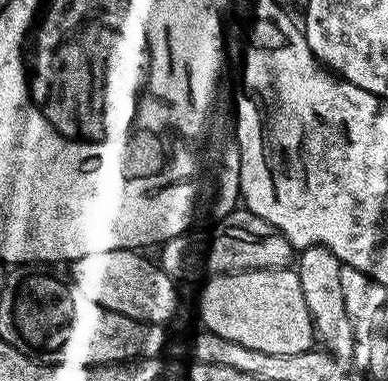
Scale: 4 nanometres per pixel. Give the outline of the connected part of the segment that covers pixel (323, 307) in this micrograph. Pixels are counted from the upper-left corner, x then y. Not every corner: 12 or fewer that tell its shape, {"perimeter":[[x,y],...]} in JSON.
{"perimeter":[[322,246],[295,258],[317,342],[349,360],[359,346],[341,261]]}

